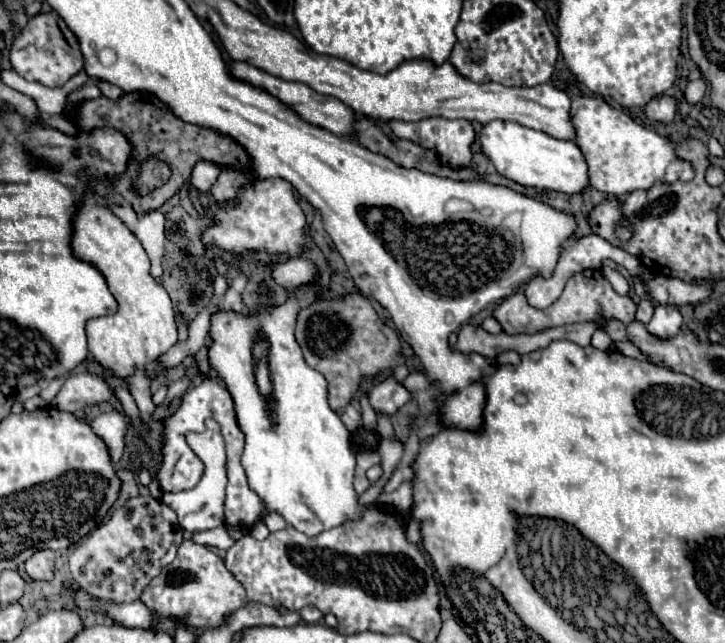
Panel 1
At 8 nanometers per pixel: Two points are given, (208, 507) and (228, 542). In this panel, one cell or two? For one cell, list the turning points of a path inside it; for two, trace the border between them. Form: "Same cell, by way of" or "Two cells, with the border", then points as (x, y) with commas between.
Two cells, with the border (192, 532), (208, 531), (209, 529), (225, 526)

